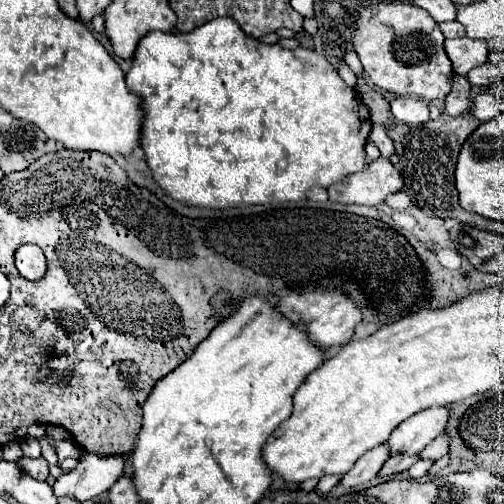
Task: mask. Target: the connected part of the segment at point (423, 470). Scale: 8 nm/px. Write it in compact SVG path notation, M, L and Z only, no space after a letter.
M419 459L414 463L408 470L407 475L410 479L419 479L426 475L427 471L434 464L434 460L430 459Z

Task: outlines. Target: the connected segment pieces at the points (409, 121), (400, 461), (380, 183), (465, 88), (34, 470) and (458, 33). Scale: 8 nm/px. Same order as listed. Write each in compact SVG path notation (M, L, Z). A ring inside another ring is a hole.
M396 97L390 101L392 113L400 123L418 127L424 125L430 119L428 105L422 99L410 99L410 97Z
M392 455L392 457L382 465L382 469L380 469L378 475L390 479L390 477L394 477L394 475L406 471L416 459L418 459L416 455L414 455L414 457L410 457L410 455Z
M378 157L366 169L350 175L344 183L328 187L330 201L334 203L358 203L358 205L380 205L384 203L386 195L400 191L404 185L400 173L394 165Z
M456 75L454 87L450 95L446 97L446 113L452 117L460 117L464 113L472 111L472 99L470 99L470 81L466 77Z
M22 457L22 459L18 461L18 465L20 465L26 473L30 473L34 479L38 479L38 481L46 481L46 477L50 475L50 471L48 471L48 461L46 461L44 457L38 457L38 459Z
M458 21L440 23L440 31L444 33L444 37L464 37L466 35L466 29Z

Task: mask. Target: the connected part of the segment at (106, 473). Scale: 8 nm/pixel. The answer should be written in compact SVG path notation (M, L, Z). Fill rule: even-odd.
M84 453L78 459L78 467L62 475L52 489L58 499L76 497L80 503L84 503L100 493L106 493L108 487L112 487L122 475L122 469L124 457L96 457Z

